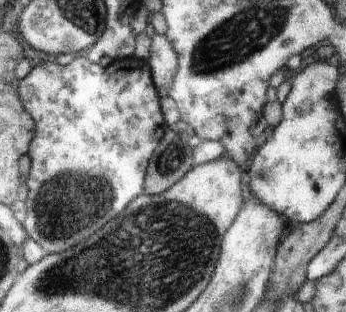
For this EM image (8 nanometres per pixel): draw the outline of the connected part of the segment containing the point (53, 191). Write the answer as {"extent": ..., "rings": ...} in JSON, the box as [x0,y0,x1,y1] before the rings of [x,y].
{"extent":[21,56,164,254],"rings":[[[134,56],[127,58],[114,59],[110,66],[102,68],[98,64],[88,62],[88,58],[76,58],[68,66],[60,66],[57,62],[46,62],[43,64],[33,64],[33,70],[21,82],[21,98],[26,98],[29,114],[34,114],[38,118],[38,138],[34,138],[34,146],[30,146],[28,156],[32,158],[30,162],[32,167],[30,175],[26,178],[24,184],[28,186],[28,198],[25,200],[27,207],[27,218],[24,220],[23,228],[27,236],[34,240],[46,254],[64,253],[66,250],[73,249],[74,246],[90,238],[94,232],[98,232],[106,222],[116,218],[132,198],[144,192],[144,176],[146,176],[146,166],[150,162],[150,156],[154,154],[154,148],[158,147],[160,138],[164,134],[164,120],[160,114],[159,95],[152,83],[151,69],[148,62],[138,60]]]}

